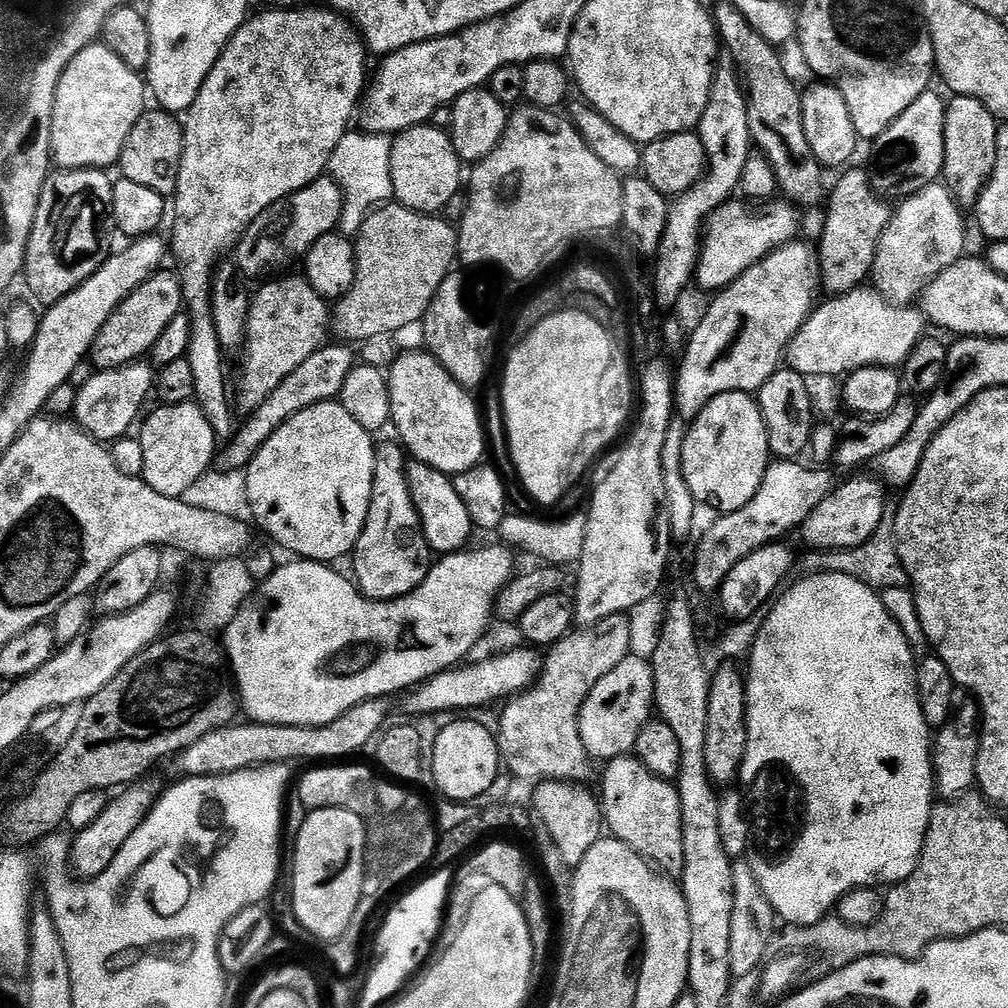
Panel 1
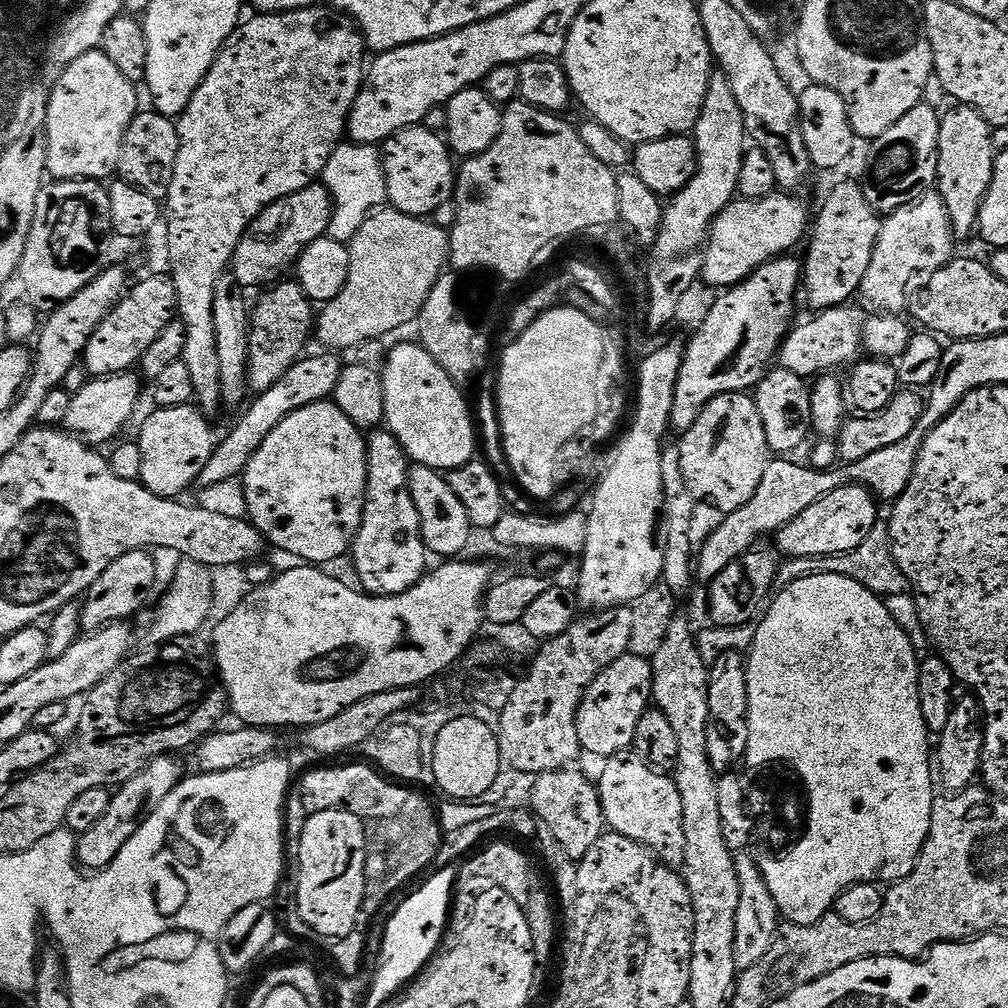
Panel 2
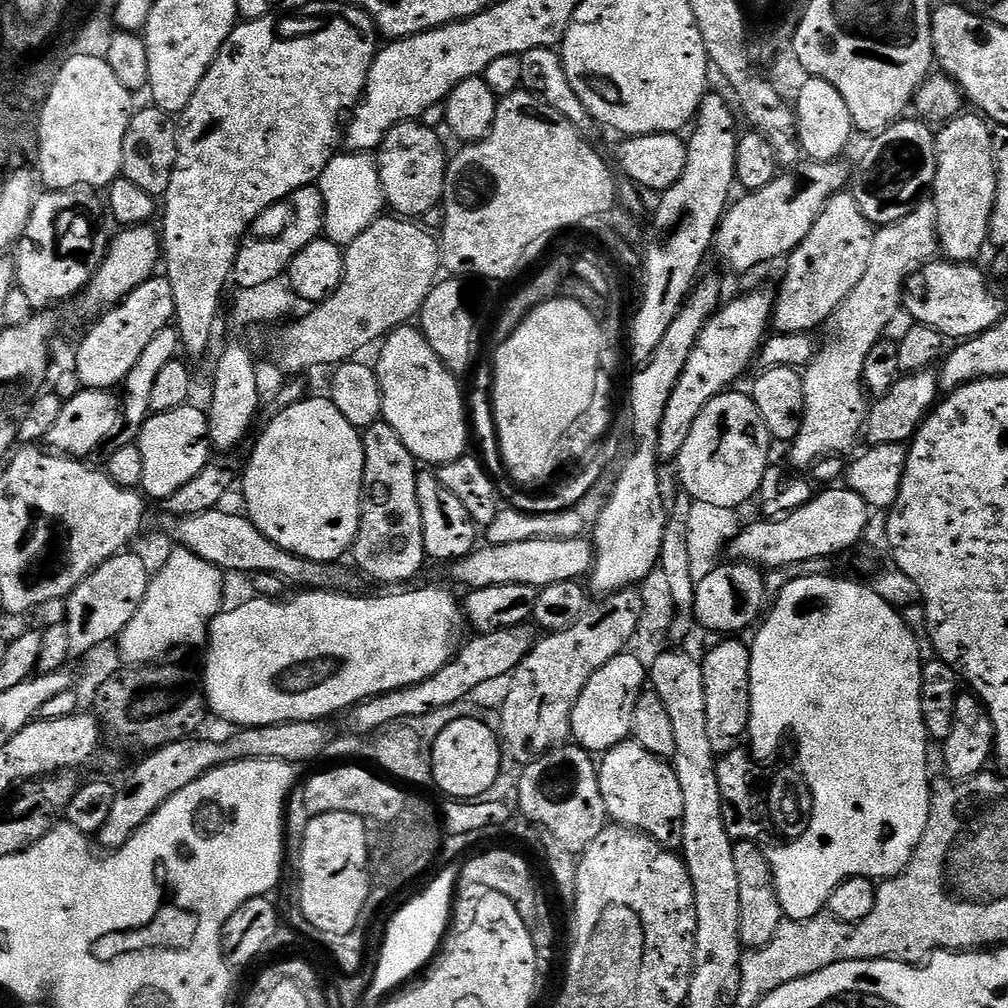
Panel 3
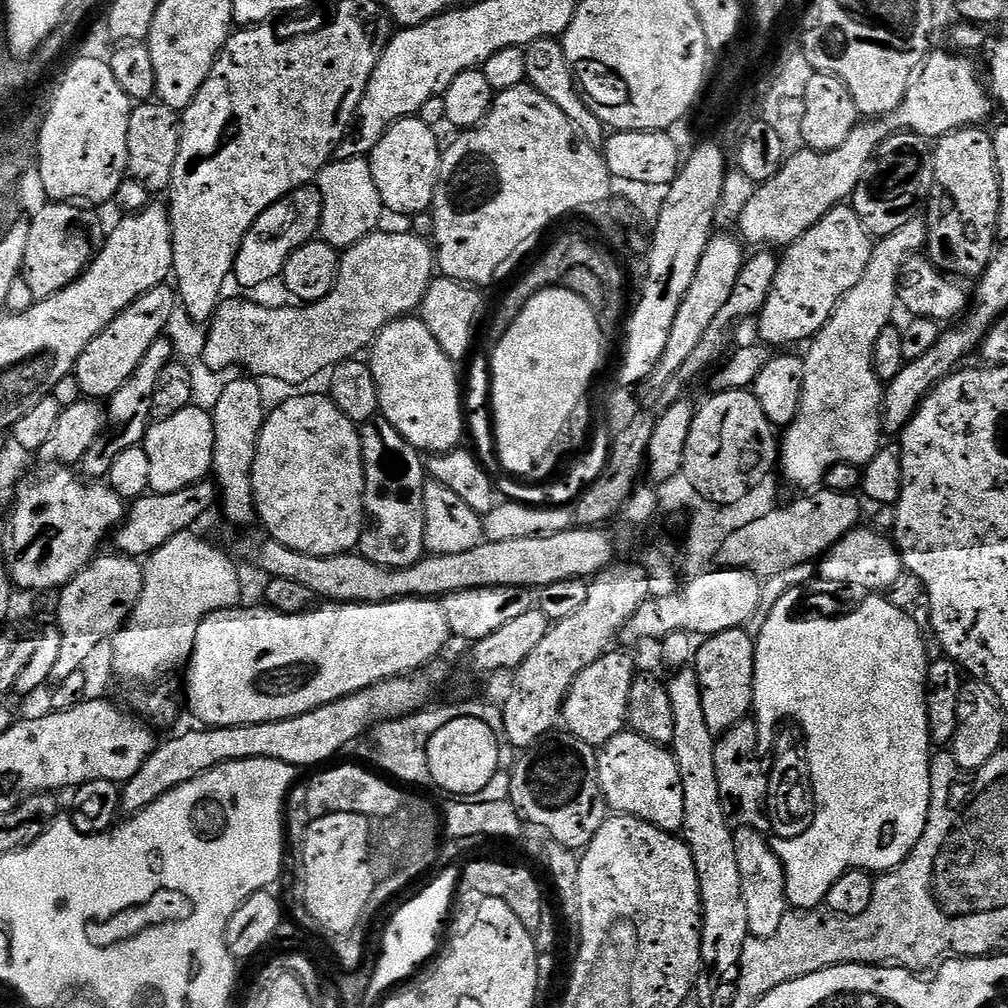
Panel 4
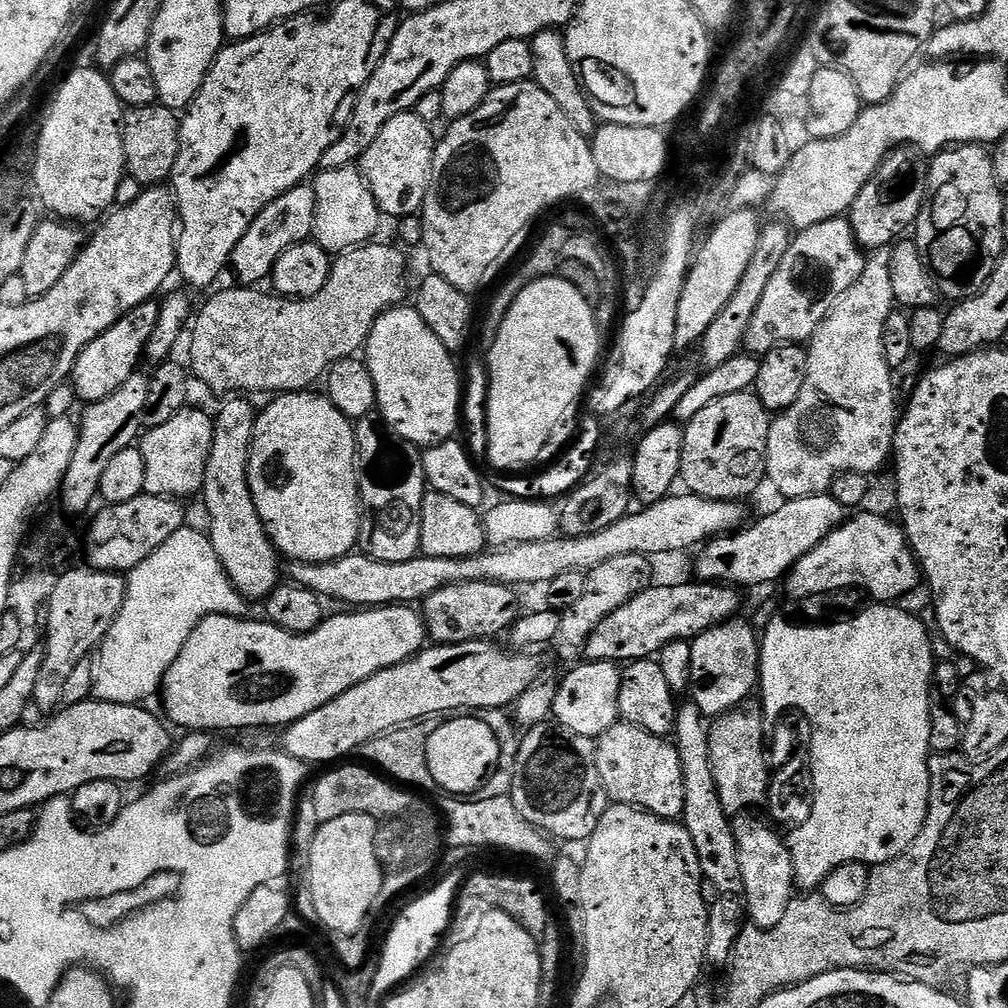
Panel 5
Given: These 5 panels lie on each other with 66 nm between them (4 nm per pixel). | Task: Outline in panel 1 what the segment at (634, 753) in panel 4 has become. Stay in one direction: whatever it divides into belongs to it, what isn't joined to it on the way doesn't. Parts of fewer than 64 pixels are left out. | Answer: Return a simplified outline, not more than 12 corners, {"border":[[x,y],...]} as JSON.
{"border":[[635,755],[607,761],[598,799],[615,839],[684,874],[682,802]]}

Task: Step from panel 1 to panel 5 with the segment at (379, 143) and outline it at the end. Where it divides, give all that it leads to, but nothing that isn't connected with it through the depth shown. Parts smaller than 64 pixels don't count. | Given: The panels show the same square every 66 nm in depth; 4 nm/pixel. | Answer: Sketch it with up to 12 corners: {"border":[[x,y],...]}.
{"border":[[359,167],[317,171],[311,239],[339,254],[377,239]]}

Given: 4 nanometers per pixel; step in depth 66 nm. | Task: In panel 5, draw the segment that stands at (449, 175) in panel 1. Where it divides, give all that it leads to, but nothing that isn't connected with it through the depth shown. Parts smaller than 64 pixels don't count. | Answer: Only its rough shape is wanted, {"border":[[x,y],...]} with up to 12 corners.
{"border":[[415,111],[390,118],[358,161],[385,217],[414,216],[437,137]]}

